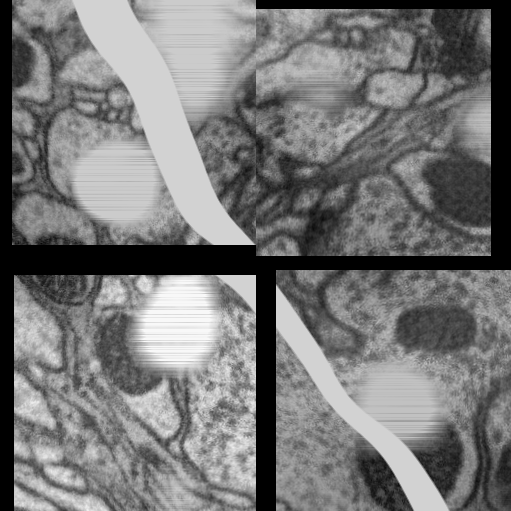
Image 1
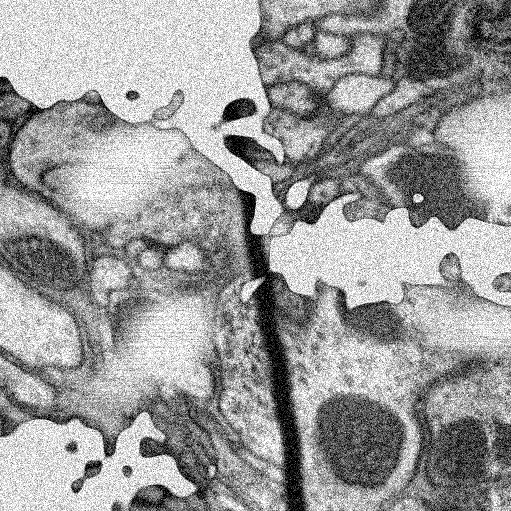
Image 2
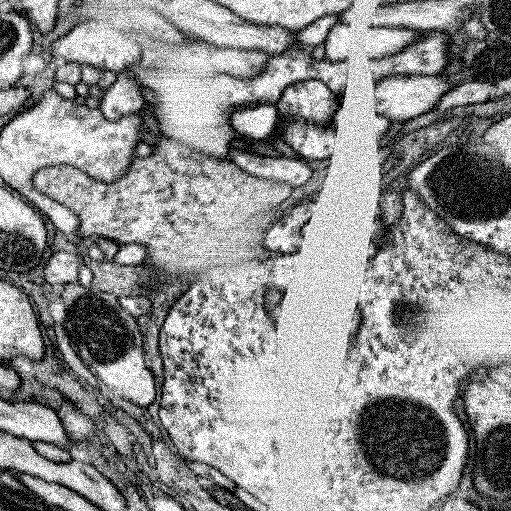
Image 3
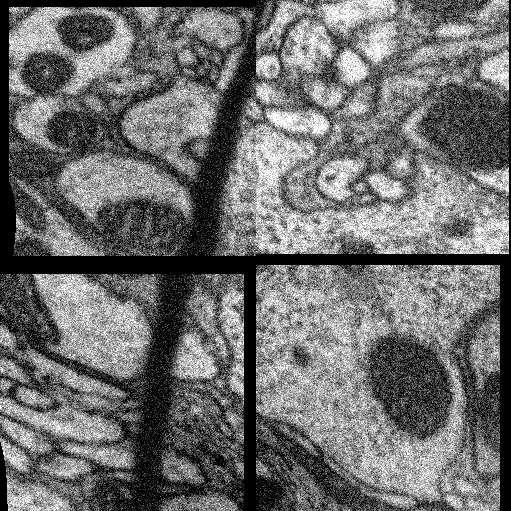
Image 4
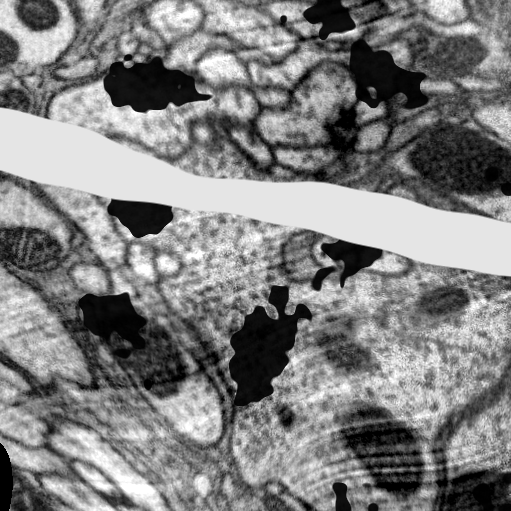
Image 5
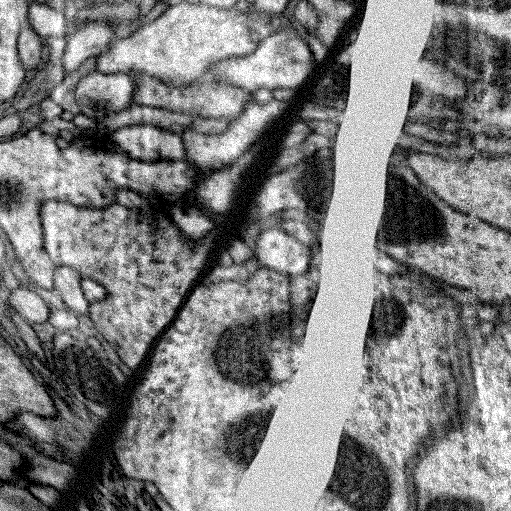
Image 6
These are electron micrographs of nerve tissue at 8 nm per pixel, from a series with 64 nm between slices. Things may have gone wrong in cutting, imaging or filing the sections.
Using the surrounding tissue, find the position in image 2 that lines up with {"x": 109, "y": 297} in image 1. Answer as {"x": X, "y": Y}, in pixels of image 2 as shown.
{"x": 112, "y": 279}

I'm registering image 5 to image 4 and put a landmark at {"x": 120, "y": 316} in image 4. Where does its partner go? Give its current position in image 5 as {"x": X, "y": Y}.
{"x": 35, "y": 305}

